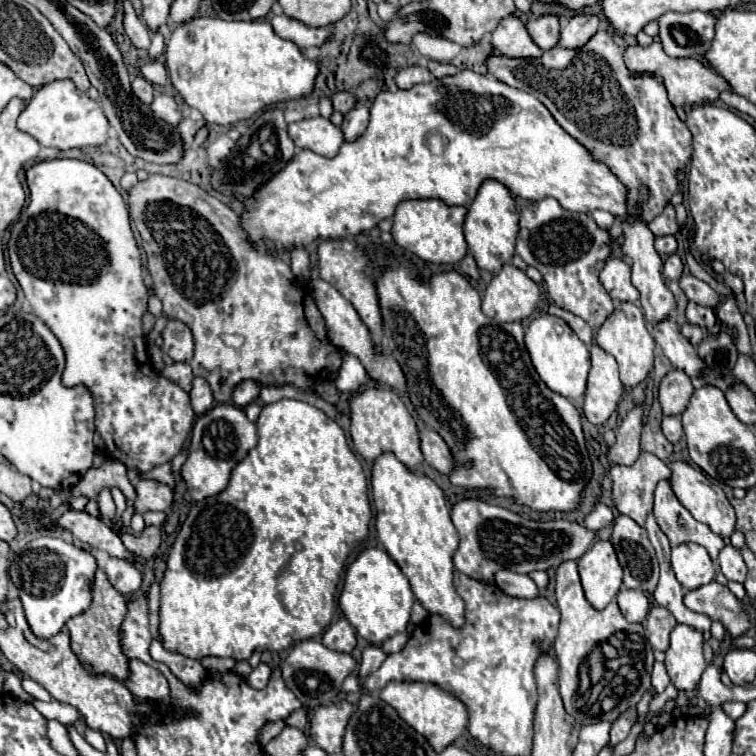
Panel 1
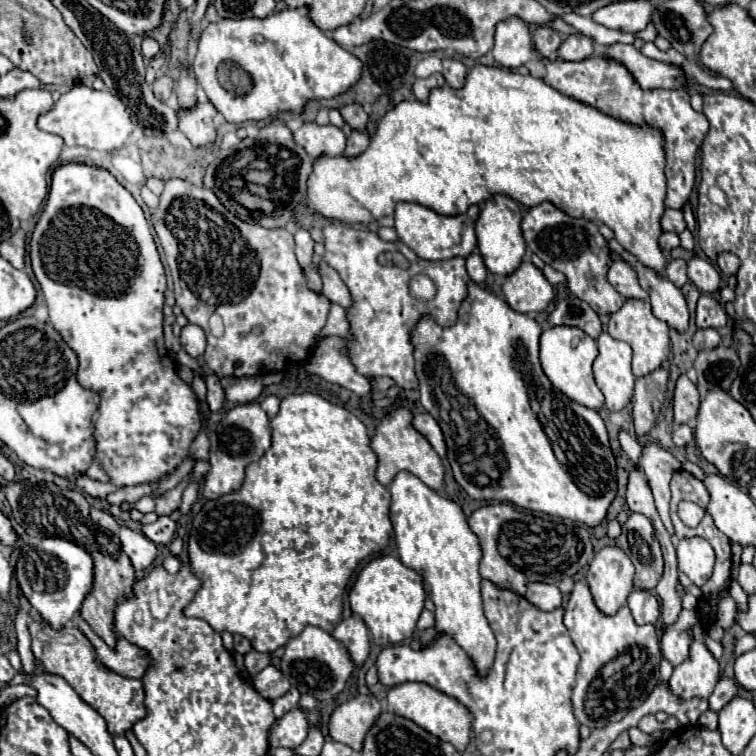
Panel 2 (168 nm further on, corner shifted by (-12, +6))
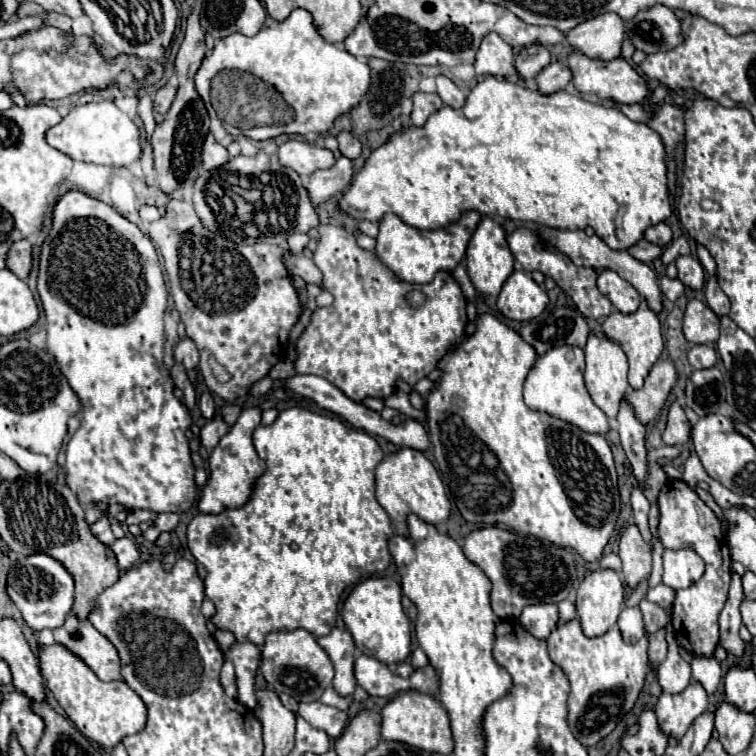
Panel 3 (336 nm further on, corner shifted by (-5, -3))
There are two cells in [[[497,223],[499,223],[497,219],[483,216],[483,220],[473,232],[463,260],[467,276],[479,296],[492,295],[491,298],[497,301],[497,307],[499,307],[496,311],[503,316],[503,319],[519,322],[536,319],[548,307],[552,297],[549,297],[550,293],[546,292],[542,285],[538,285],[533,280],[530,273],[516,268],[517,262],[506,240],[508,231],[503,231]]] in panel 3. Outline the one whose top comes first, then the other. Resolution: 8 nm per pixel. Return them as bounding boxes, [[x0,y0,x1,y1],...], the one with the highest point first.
[[463,216,517,298],[494,268,552,322]]

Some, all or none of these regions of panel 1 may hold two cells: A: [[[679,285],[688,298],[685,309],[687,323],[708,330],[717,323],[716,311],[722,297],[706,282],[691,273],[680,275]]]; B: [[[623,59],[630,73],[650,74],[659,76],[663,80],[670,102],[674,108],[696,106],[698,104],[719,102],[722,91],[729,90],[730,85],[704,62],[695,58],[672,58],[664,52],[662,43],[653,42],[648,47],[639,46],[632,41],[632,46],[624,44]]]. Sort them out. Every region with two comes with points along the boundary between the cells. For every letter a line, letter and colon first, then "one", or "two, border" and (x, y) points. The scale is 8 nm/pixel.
A: two, border (689, 301), (695, 301), (714, 309)
B: one

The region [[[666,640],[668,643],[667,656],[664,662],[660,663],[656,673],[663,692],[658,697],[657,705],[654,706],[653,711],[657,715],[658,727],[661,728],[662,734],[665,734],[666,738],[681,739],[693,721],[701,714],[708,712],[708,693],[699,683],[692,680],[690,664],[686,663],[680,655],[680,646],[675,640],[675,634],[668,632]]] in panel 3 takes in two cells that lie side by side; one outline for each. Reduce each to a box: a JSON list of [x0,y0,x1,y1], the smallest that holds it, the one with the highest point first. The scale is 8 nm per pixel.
[[657,634,692,695],[653,681,708,739]]

